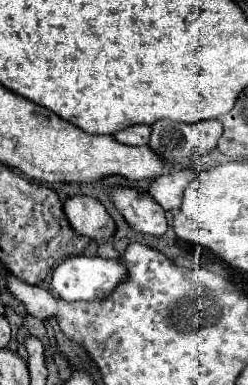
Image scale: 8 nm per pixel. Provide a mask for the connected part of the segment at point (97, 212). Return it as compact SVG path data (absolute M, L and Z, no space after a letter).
M71 196L63 204L63 210L65 210L65 216L67 216L69 224L73 226L73 230L79 236L87 236L89 240L109 240L115 234L115 222L107 214L107 210L97 200L89 198L89 196Z

